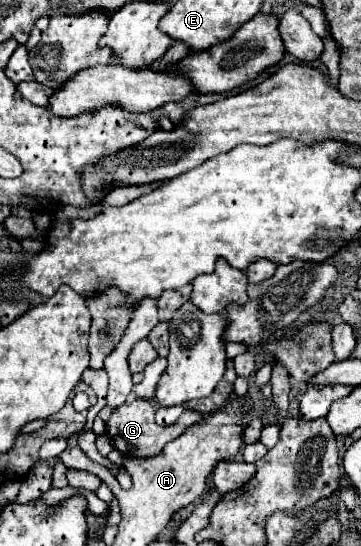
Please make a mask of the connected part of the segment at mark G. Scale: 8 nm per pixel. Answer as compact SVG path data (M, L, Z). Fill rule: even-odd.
M142 398L134 400L132 404L122 404L122 406L118 406L118 408L112 412L110 420L106 422L106 432L108 432L108 436L112 438L114 448L120 450L124 456L132 456L132 458L156 456L156 454L160 454L160 450L162 450L170 440L178 438L186 428L190 428L192 424L196 424L196 422L200 422L200 420L204 418L200 412L184 410L176 424L172 424L172 426L160 426L160 424L156 424L156 420L154 420L156 408L158 408L156 402L152 402L152 400L142 400Z

